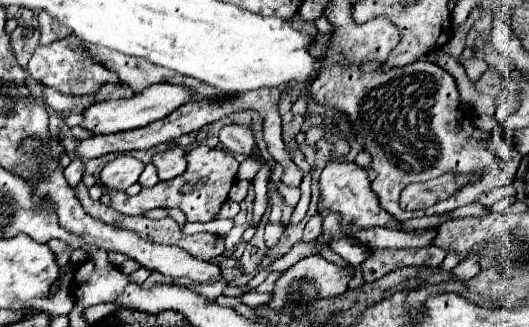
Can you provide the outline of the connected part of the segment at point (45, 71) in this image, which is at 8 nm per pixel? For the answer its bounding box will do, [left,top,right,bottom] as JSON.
[29,36,119,94]

